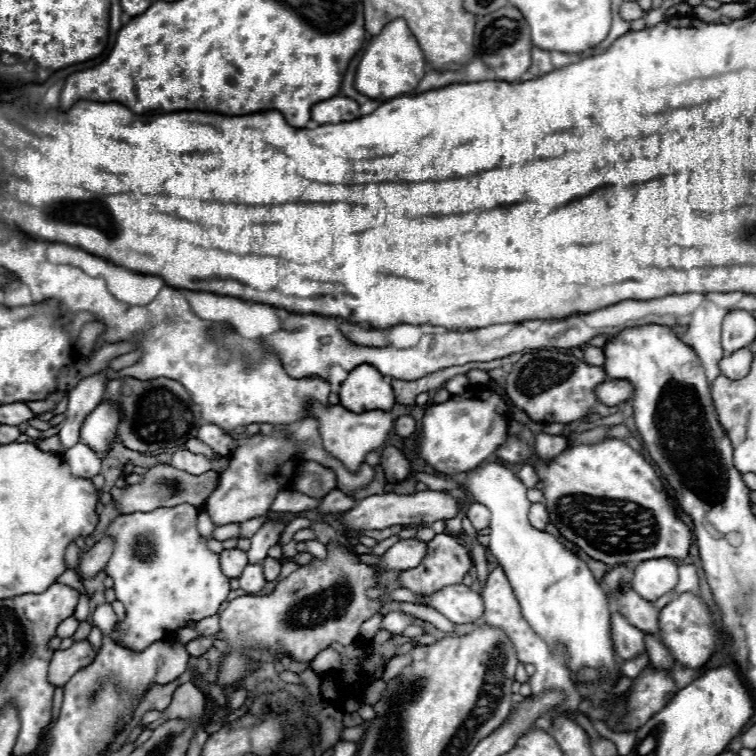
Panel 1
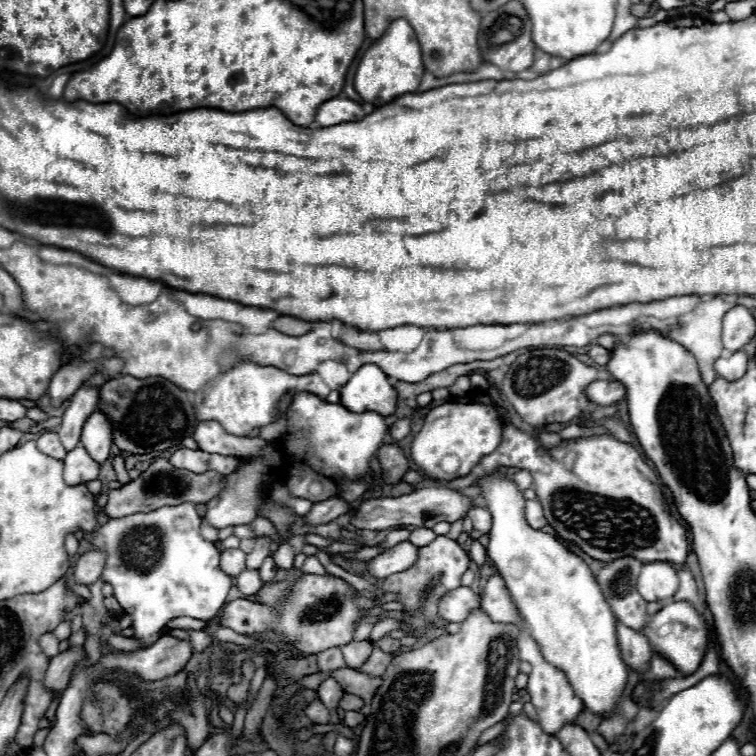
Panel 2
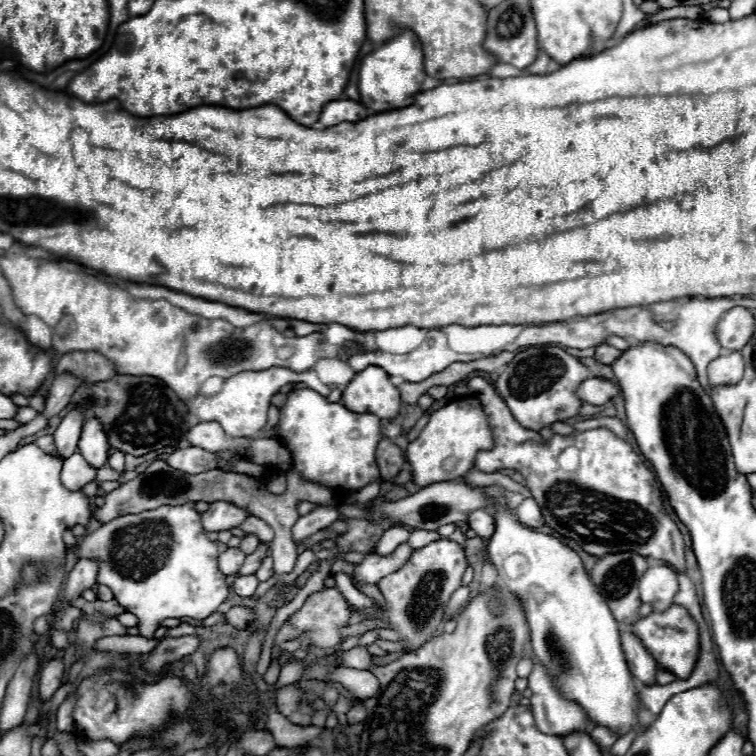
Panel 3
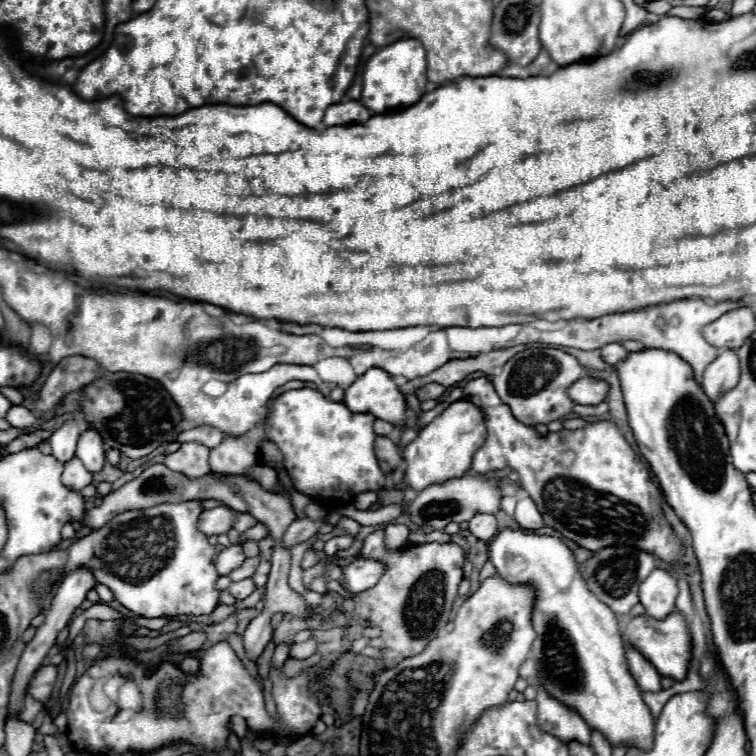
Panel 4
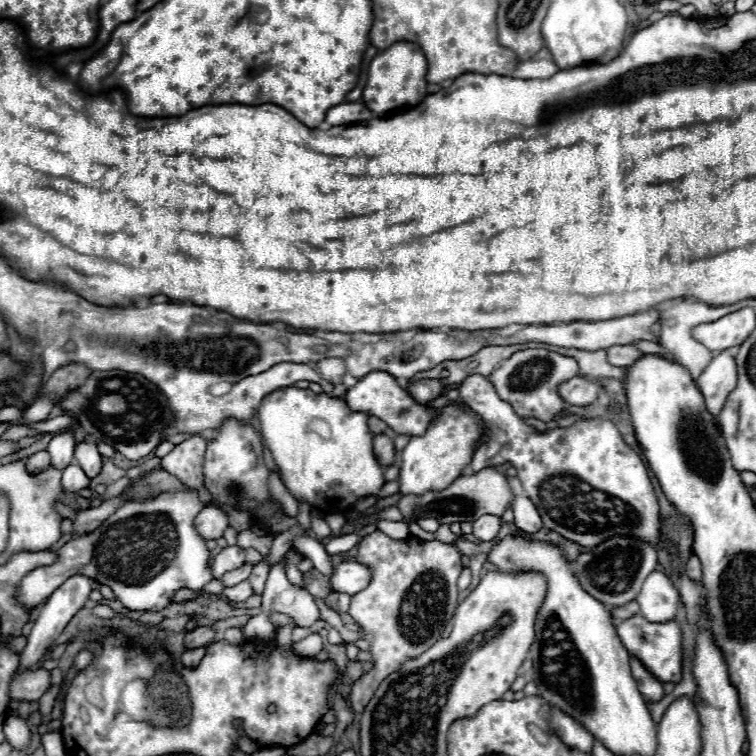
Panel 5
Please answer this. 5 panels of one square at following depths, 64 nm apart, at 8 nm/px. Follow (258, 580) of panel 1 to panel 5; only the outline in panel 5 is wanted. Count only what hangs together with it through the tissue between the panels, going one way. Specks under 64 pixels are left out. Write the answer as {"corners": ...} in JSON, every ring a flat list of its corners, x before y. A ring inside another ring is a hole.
{"corners":[[246,580,246,582,240,582,238,586,224,588,224,594,226,594,226,596,228,596,228,600,232,600,232,602,244,602,244,600,248,600,254,592,252,592,250,582]]}

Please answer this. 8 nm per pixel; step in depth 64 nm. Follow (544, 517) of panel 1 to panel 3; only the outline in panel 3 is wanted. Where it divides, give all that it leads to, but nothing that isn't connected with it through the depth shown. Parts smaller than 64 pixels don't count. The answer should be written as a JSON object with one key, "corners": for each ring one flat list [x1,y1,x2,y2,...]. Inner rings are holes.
{"corners":[[524,498,516,512,518,512,520,522,524,522,526,526,530,526,530,528,540,528,540,526,544,526,544,518,542,518,540,506,536,504,534,498]]}

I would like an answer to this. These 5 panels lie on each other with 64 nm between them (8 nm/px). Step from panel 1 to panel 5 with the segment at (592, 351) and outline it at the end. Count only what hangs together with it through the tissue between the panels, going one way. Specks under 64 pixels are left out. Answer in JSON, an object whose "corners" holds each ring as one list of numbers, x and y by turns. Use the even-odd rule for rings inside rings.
{"corners":[[626,344,626,346,610,346,610,348,606,348,606,356,608,356,608,362,612,366,626,368,626,366,634,364,634,360,638,360,642,356,642,352,636,350,632,344]]}

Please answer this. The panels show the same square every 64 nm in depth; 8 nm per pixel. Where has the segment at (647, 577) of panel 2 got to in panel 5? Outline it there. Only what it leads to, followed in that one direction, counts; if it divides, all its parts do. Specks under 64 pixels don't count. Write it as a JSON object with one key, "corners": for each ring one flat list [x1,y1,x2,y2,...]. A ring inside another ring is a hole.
{"corners":[[654,570,642,584,636,602,640,604,640,614,648,622,668,622,676,616,678,596,678,588,672,580,664,572]]}

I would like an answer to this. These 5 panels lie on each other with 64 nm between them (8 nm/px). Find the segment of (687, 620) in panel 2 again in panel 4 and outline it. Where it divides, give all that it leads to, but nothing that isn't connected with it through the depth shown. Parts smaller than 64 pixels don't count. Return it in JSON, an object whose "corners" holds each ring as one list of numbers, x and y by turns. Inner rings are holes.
{"corners":[[678,610,670,612,662,620,646,618,646,616,632,618,626,624,624,638,632,646,636,646,654,664,654,668,658,670,660,676,668,676,668,678,674,678,674,680,684,680,686,678,690,656,692,656,692,638,690,638,690,630,686,626,686,620]]}

